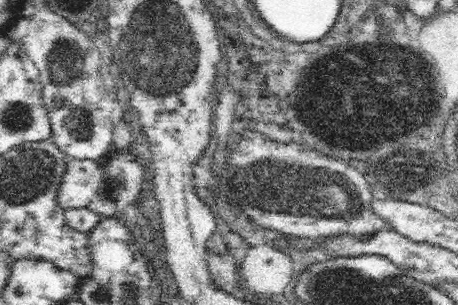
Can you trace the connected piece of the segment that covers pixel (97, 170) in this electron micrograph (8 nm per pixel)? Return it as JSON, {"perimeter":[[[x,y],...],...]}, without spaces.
{"perimeter":[[[66,156],[63,174],[55,198],[63,210],[87,206],[97,196],[103,181],[102,167],[90,159],[76,160]]]}

